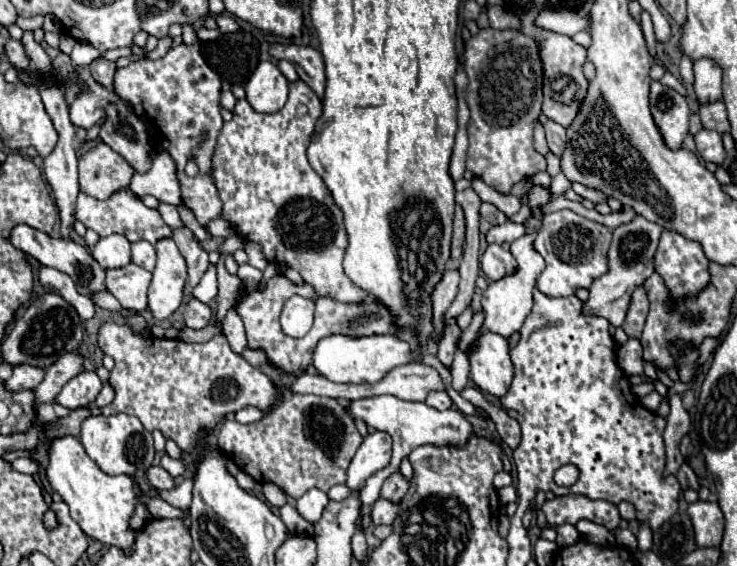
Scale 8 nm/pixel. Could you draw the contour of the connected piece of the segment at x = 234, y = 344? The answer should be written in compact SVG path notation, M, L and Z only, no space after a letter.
M231 308L223 320L223 334L231 346L231 350L235 354L243 354L243 350L247 348L247 340L245 340L245 328L243 328L243 322L239 320L237 312Z

